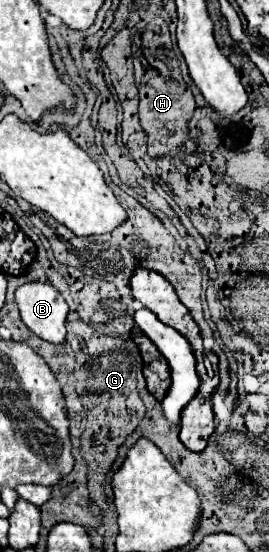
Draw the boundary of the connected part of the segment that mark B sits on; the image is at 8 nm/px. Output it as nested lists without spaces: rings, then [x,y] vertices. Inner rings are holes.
[[[26,283],[16,291],[22,321],[40,339],[50,343],[66,341],[68,305],[50,283]]]

